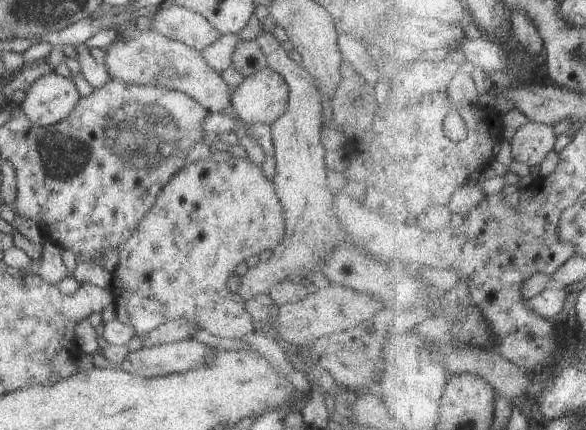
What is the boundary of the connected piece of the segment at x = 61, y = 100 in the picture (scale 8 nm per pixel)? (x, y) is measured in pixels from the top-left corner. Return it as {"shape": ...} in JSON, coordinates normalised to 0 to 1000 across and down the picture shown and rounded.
{"shape":[[[96,167],[70,177],[43,219],[44,226],[31,247],[41,258],[41,270],[68,298],[90,295],[113,279],[138,228],[123,179],[108,179]]]}

